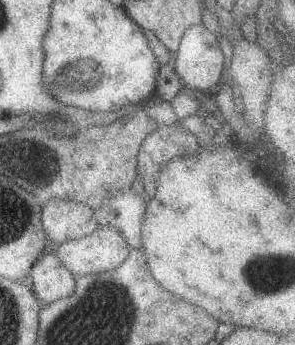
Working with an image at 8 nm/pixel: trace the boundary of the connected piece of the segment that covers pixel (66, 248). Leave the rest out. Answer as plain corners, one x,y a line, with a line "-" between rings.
98,228
94,234
78,240
57,243
54,254
72,274
110,272
128,256
128,244
116,230

